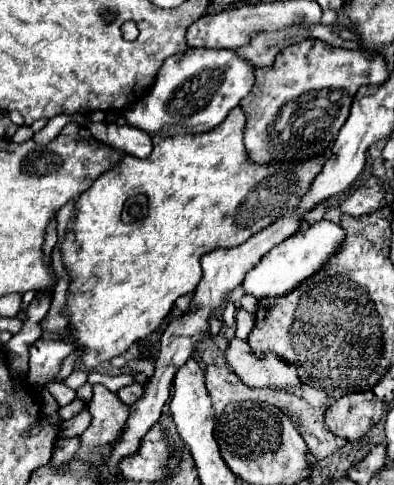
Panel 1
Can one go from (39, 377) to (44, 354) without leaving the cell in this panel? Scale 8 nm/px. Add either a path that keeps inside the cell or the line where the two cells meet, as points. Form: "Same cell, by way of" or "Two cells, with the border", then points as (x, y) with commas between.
Same cell, by way of (33, 366)

